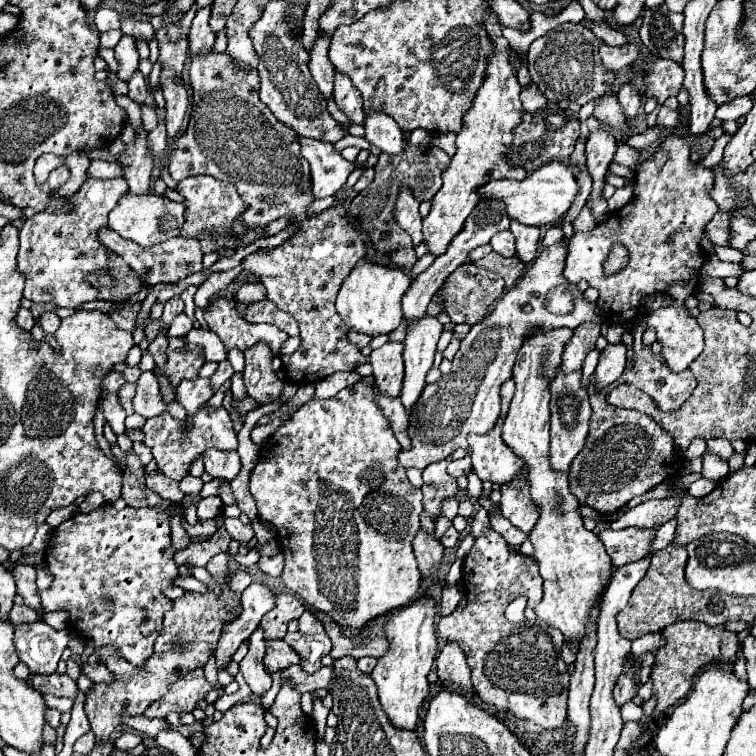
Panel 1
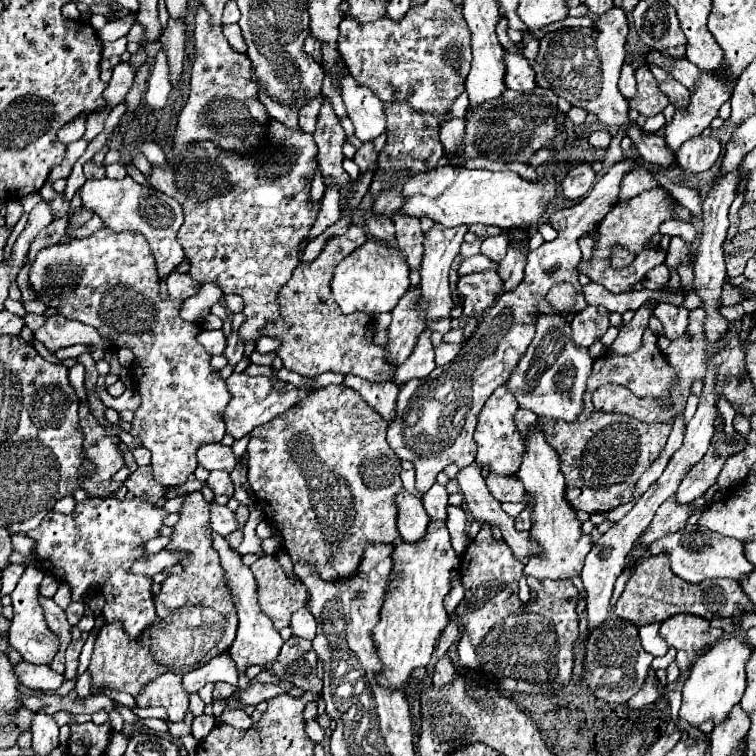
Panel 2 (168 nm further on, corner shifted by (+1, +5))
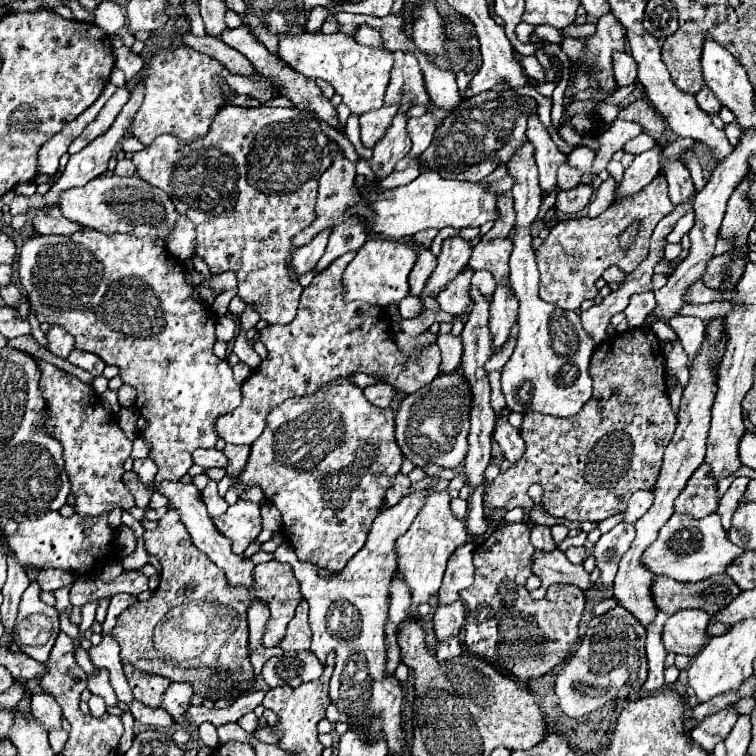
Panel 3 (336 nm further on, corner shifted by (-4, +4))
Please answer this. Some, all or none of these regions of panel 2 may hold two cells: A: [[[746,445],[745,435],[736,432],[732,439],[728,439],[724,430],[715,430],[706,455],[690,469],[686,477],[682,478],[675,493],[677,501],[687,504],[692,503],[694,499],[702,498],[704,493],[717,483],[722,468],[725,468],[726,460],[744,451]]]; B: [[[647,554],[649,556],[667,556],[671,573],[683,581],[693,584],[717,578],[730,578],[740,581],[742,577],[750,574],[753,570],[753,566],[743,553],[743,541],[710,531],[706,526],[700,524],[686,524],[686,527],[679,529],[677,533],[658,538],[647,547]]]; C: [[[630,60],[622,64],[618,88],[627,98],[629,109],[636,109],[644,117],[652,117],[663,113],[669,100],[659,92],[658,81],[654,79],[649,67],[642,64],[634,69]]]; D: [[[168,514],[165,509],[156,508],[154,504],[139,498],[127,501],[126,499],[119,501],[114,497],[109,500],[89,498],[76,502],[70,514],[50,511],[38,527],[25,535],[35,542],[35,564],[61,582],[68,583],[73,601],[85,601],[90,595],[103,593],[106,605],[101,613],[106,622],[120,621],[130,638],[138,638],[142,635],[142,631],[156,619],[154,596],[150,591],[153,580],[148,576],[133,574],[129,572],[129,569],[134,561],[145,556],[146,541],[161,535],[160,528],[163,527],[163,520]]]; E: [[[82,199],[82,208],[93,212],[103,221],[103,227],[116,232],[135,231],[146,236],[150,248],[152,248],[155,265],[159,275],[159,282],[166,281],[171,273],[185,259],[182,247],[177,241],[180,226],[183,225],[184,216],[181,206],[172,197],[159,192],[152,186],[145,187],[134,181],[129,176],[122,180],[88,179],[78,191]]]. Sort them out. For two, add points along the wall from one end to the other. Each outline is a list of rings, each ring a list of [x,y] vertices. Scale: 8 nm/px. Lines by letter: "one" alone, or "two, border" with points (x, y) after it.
A: one
B: one
C: two, border (635, 69), (636, 88), (634, 93), (627, 98)
D: one
E: one

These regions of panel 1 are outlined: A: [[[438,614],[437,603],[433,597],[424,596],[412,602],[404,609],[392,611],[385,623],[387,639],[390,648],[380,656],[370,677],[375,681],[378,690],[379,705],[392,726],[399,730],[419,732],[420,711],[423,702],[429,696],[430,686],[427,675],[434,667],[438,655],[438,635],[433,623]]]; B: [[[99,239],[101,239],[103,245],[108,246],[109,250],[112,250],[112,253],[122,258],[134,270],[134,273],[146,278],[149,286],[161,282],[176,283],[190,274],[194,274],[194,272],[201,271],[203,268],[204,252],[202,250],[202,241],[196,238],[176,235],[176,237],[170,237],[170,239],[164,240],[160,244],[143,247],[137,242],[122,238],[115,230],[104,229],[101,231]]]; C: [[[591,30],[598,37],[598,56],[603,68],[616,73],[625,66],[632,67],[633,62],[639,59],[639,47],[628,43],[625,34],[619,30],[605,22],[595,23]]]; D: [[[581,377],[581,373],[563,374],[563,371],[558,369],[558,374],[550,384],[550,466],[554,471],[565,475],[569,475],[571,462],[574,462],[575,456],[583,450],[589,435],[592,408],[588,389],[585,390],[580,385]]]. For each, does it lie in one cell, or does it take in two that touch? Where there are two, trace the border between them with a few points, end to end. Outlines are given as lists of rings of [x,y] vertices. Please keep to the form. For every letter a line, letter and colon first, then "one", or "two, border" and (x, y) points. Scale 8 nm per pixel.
A: one
B: one
C: two, border (598, 39), (603, 39), (613, 46), (628, 43)
D: one

